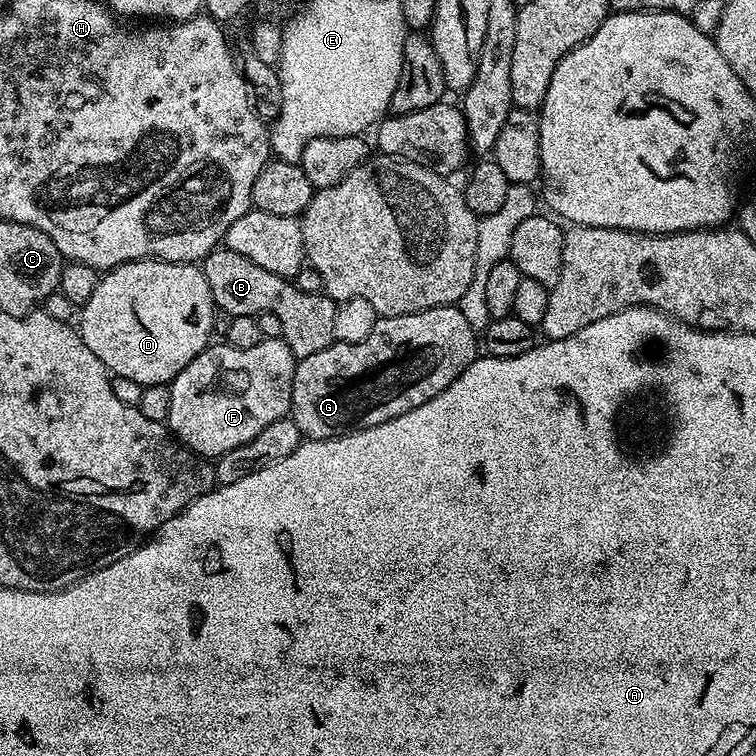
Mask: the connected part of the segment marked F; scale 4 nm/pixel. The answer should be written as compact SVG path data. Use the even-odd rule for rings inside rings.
M265 338L250 350L238 350L227 342L216 343L203 348L170 382L167 427L185 448L201 458L215 458L250 442L270 422L283 420L292 411L292 383L298 360L283 338Z

